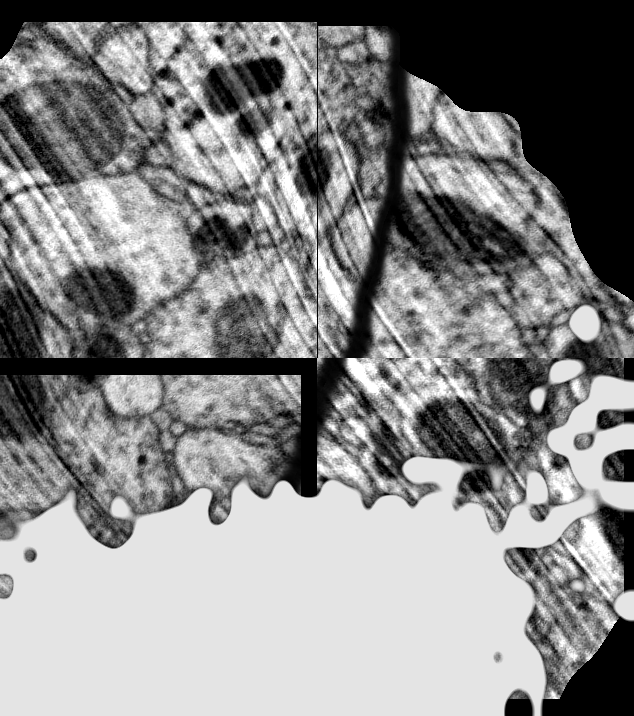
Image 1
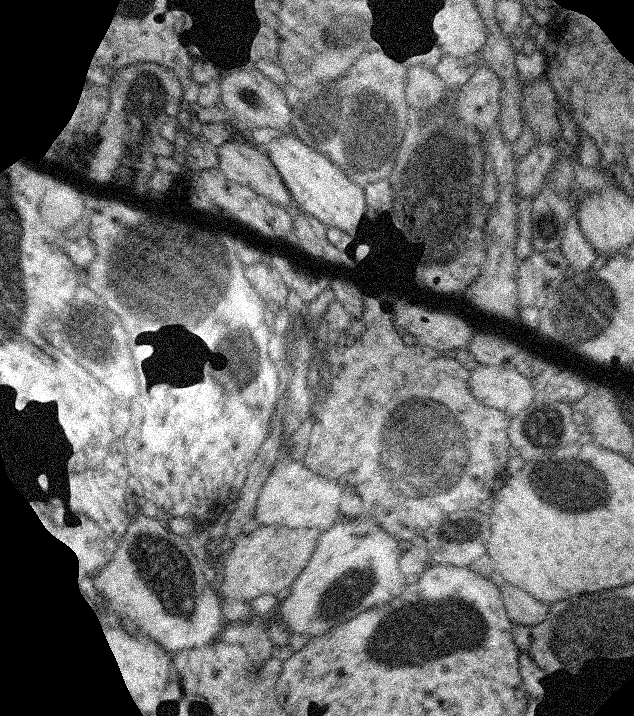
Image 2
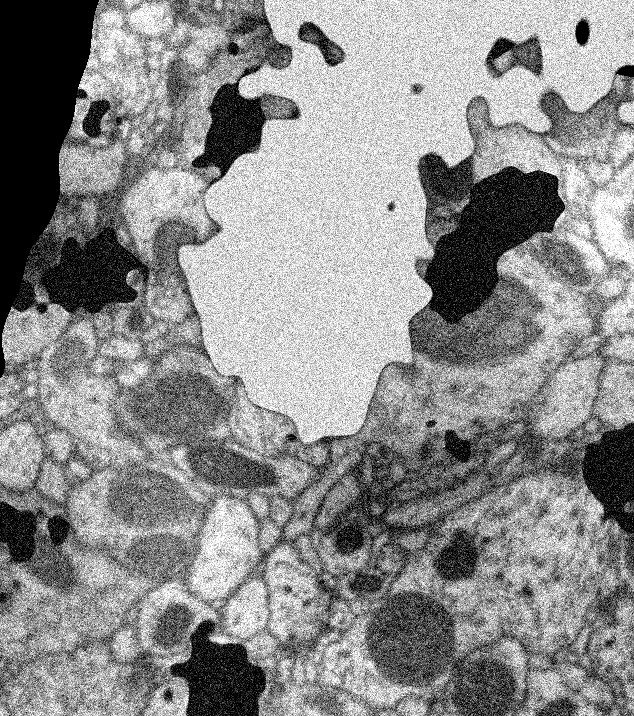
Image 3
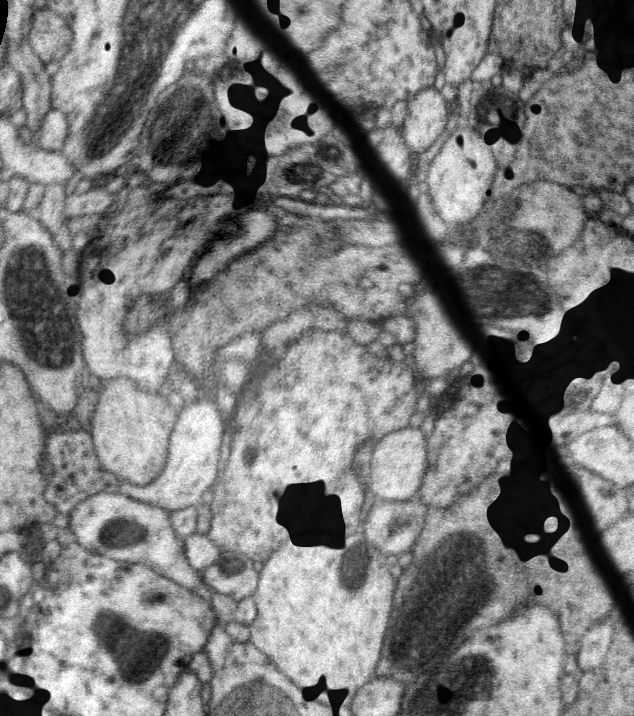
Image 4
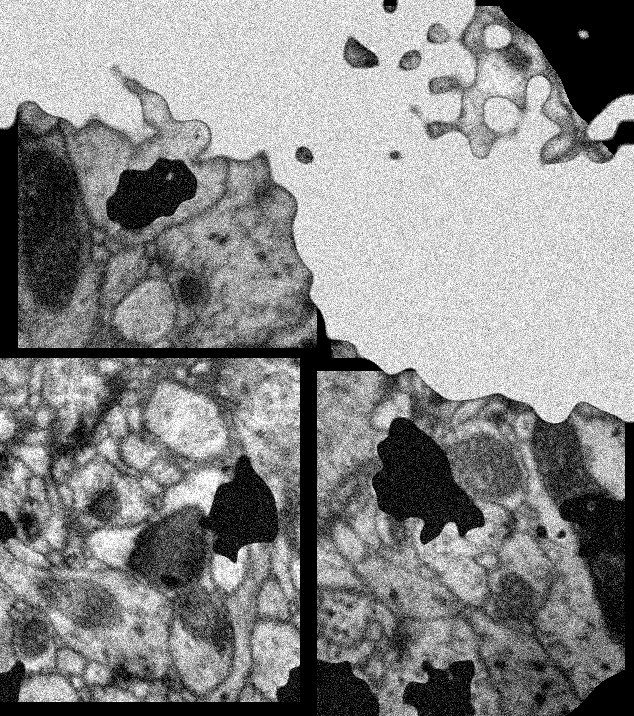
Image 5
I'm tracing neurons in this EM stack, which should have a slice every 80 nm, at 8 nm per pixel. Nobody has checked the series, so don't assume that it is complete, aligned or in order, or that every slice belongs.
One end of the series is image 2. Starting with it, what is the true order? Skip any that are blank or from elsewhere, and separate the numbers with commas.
2, 3, 1, 4, 5

